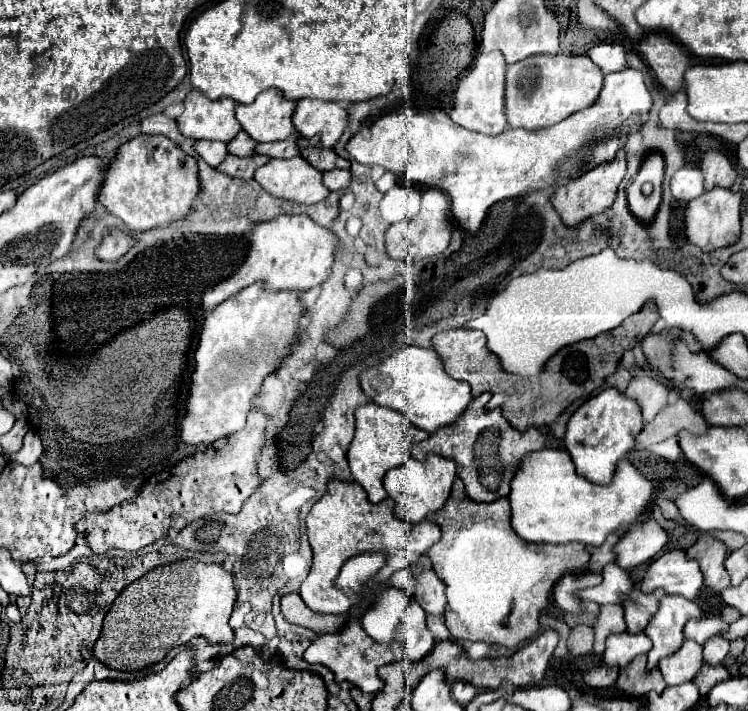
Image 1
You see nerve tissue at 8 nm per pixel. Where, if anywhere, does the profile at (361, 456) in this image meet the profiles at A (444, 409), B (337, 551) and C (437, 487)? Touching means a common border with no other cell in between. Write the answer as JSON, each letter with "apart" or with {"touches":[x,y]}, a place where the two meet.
{"A":{"touches":[403,414]},"B":{"touches":[367,495]},"C":{"touches":[386,472]}}

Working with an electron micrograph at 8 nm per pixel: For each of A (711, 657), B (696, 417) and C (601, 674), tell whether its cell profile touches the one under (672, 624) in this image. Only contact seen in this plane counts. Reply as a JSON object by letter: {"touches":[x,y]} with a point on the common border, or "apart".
{"A":"apart","B":"apart","C":"apart"}

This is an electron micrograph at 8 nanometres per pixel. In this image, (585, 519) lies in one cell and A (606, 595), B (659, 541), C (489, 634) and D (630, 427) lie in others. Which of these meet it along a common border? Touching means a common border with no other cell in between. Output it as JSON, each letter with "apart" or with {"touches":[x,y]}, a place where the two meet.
{"A":"apart","B":{"touches":[631,525]},"C":{"touches":[532,542]},"D":{"touches":[586,476]}}

